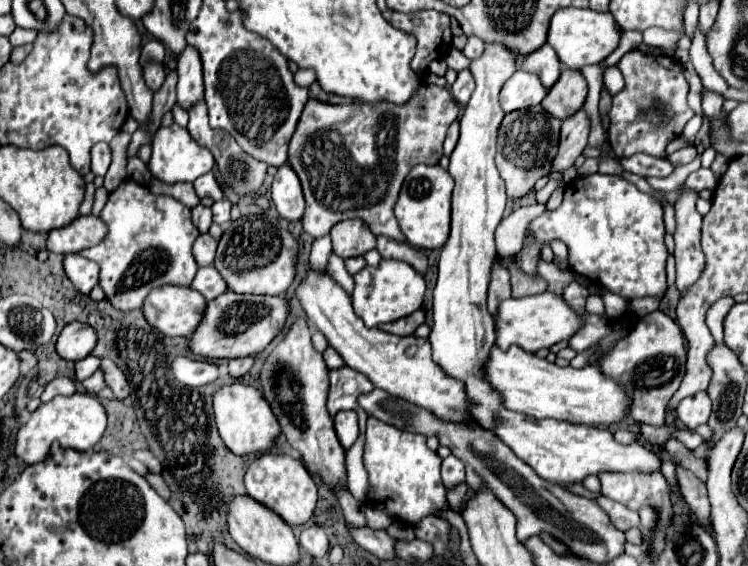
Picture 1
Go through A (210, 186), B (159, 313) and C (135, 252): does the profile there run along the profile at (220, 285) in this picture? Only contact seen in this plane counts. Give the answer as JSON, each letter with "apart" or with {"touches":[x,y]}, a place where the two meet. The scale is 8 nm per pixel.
{"A":"apart","B":{"touches":[199,292]},"C":{"touches":[194,276]}}

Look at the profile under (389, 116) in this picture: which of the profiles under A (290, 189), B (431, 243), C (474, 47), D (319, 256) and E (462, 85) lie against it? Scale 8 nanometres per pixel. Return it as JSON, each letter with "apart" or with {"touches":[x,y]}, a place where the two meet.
{"A":{"touches":[301,188]},"B":{"touches":[398,194]},"C":"apart","D":{"touches":[322,236]},"E":{"touches":[452,96]}}

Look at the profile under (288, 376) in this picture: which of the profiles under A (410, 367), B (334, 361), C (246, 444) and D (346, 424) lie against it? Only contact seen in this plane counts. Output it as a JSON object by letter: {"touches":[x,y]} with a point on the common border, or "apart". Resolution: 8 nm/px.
{"A":{"touches":[309,324]},"B":{"touches":[325,362]},"C":{"touches":[270,408]},"D":{"touches":[337,437]}}

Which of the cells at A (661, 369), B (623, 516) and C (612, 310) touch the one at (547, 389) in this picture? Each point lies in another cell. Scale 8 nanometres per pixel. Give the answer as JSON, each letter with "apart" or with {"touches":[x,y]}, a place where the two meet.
{"A":{"touches":[618,385]},"B":"apart","C":"apart"}

